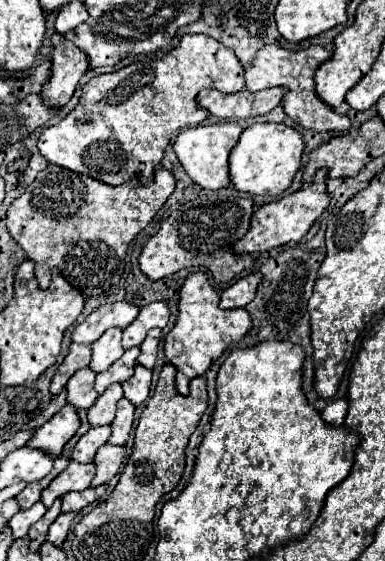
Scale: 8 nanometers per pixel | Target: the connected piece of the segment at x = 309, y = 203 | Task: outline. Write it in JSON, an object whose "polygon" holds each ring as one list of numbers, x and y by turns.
{"polygon":[[318,170,314,180,310,184,302,186,298,192,284,196,276,202,264,204,260,210,256,210,252,216,252,224,250,224,248,234,234,244,234,252,236,254,244,254,244,252,256,254,256,252,266,252,276,246,282,246,288,240,302,240,306,236,306,232,310,230,310,226,318,220,318,216,330,204,330,196,326,190,326,178,328,178,328,170]]}

